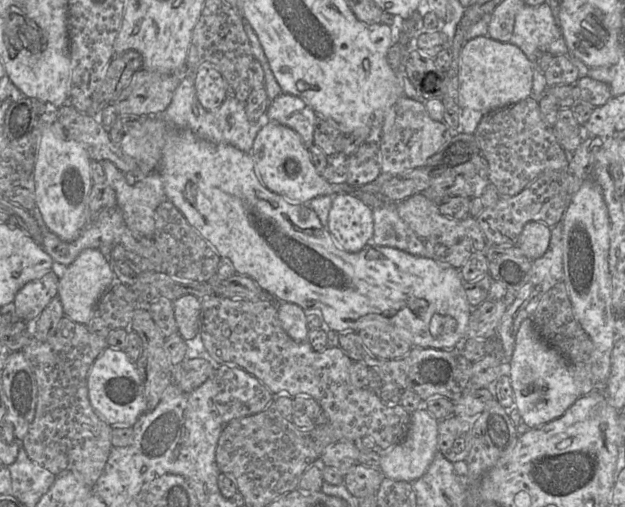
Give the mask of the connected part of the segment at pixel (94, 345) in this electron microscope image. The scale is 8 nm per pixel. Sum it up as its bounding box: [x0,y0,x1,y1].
[22,316,112,487]

